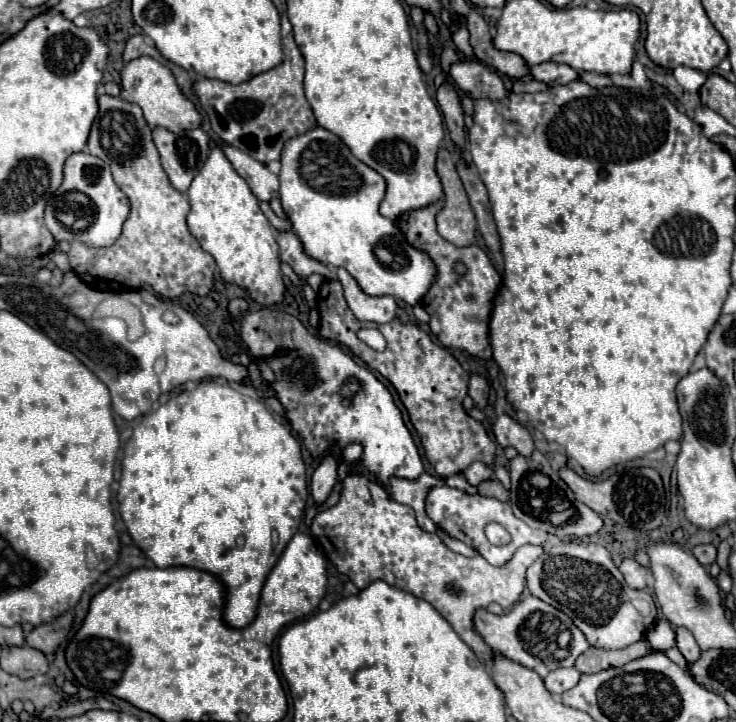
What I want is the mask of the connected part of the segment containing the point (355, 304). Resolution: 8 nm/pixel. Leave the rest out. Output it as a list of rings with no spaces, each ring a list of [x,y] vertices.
[[[338,268],[338,280],[342,282],[348,306],[358,320],[386,324],[400,316],[400,320],[408,322],[406,312],[396,304],[392,296],[368,296],[344,268]]]

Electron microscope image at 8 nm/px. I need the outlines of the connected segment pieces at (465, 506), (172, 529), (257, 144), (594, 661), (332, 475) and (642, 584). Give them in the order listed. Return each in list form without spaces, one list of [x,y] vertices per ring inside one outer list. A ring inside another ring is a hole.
[[[436,486],[430,490],[428,498],[426,498],[426,512],[430,516],[430,520],[442,528],[444,532],[448,532],[450,536],[462,540],[464,544],[472,546],[474,550],[478,550],[478,554],[482,554],[492,566],[504,566],[512,554],[524,546],[524,544],[534,544],[534,546],[542,546],[548,538],[548,534],[544,530],[536,530],[536,528],[528,528],[522,520],[518,520],[514,514],[512,514],[512,508],[510,504],[504,504],[496,498],[486,498],[486,496],[480,496],[480,494],[466,494],[466,492],[460,492],[456,488],[448,488],[448,486]],[[488,522],[498,522],[502,524],[510,534],[512,534],[512,544],[504,546],[504,548],[496,548],[492,544],[488,544],[488,538],[484,536],[484,526]]]
[[[214,380],[200,382],[194,390],[186,390],[174,398],[170,398],[164,406],[158,410],[146,414],[138,426],[132,432],[132,438],[124,444],[124,460],[122,460],[122,476],[120,476],[120,488],[118,488],[118,504],[122,520],[126,522],[126,528],[132,536],[132,540],[142,548],[142,552],[158,566],[158,568],[170,568],[170,566],[190,566],[204,572],[210,572],[222,580],[226,586],[226,608],[224,608],[224,620],[232,628],[244,628],[248,626],[258,610],[260,592],[266,582],[266,576],[274,568],[276,560],[280,558],[282,550],[290,542],[290,538],[298,532],[300,520],[306,508],[308,498],[308,484],[306,484],[306,468],[302,460],[300,442],[290,434],[290,430],[274,420],[274,414],[270,408],[266,408],[264,402],[254,400],[250,396],[244,396],[230,384],[220,384]],[[238,538],[244,538],[244,546],[238,546]]]
[[[294,36],[284,38],[284,62],[262,72],[248,82],[228,84],[222,80],[200,80],[194,86],[202,110],[210,118],[212,130],[230,146],[240,148],[262,164],[280,160],[286,140],[316,128],[316,118],[304,98],[304,58],[294,42]]]
[[[642,640],[642,642],[636,642],[628,648],[622,648],[622,650],[600,650],[600,648],[588,648],[578,660],[576,660],[576,668],[582,672],[582,674],[594,674],[594,672],[600,672],[600,670],[606,670],[606,668],[620,668],[624,664],[628,664],[630,660],[636,660],[644,654],[648,654],[650,648],[648,648],[648,642]]]
[[[326,456],[320,462],[320,466],[316,468],[316,472],[312,476],[312,484],[310,484],[310,492],[318,504],[322,504],[328,498],[328,494],[332,492],[332,488],[336,484],[336,478],[338,478],[336,462],[332,456]]]
[[[626,558],[620,564],[620,572],[624,574],[624,580],[630,588],[634,590],[644,590],[648,586],[648,578],[650,578],[650,570],[644,568],[642,564],[638,564],[634,558]]]

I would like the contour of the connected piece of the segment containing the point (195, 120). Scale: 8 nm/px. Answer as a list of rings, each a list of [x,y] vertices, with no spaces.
[[[140,56],[128,62],[120,72],[120,76],[122,76],[122,98],[142,108],[150,128],[162,126],[168,128],[170,132],[180,132],[188,128],[198,128],[202,124],[202,114],[196,110],[196,104],[184,96],[184,92],[176,84],[174,74],[158,60],[150,56]]]

